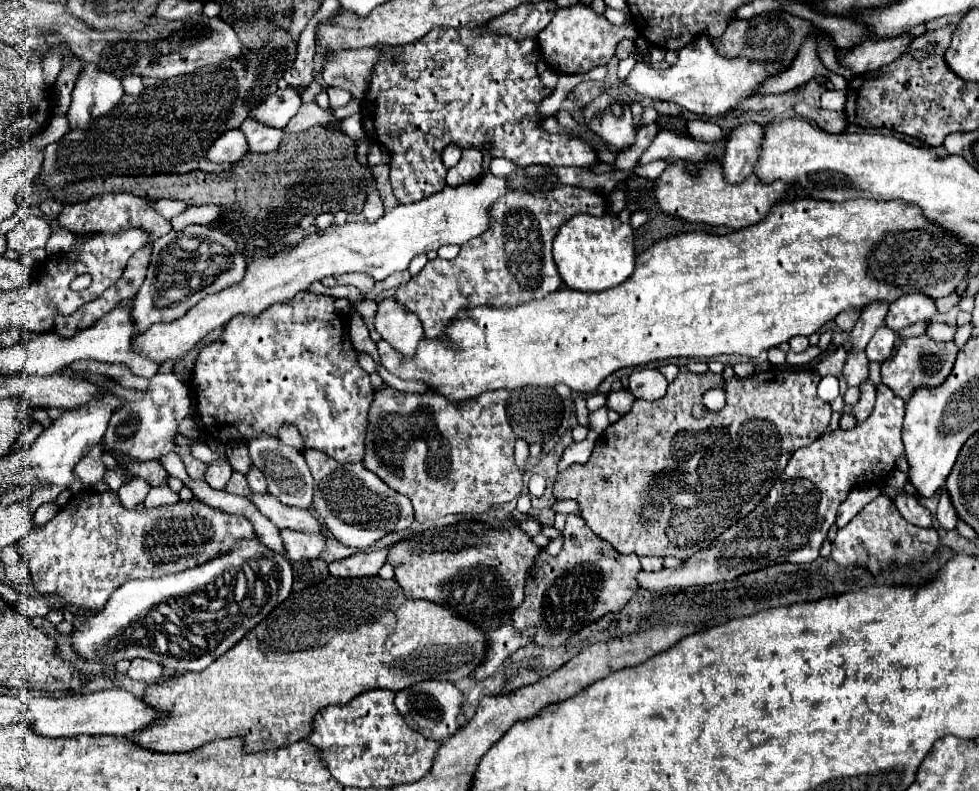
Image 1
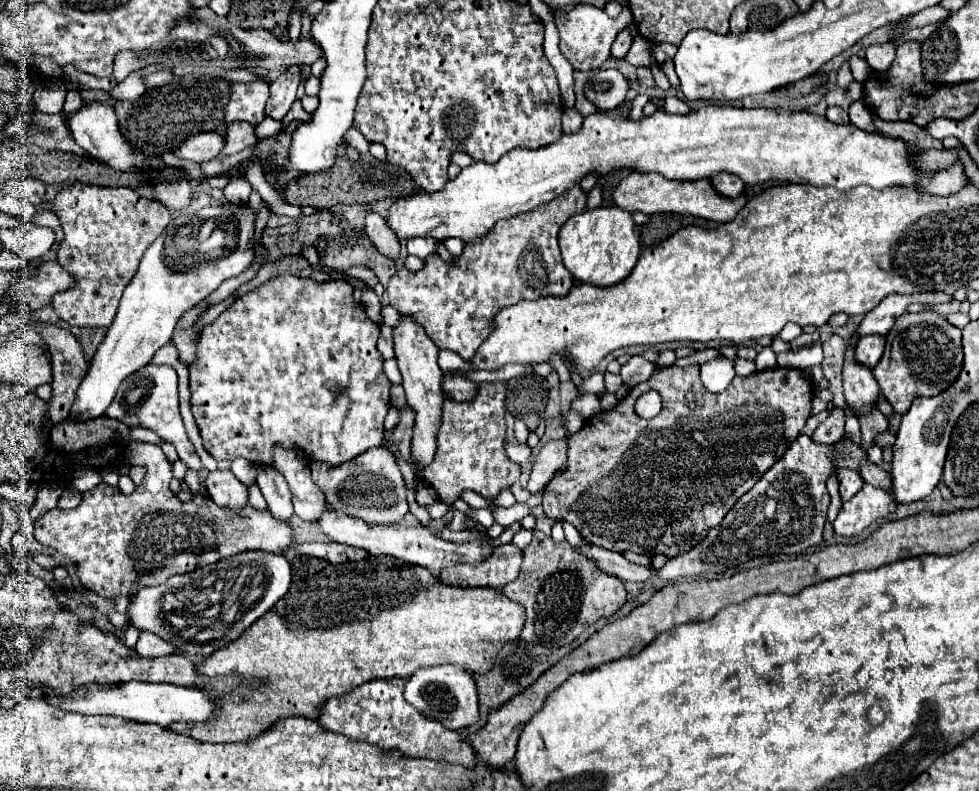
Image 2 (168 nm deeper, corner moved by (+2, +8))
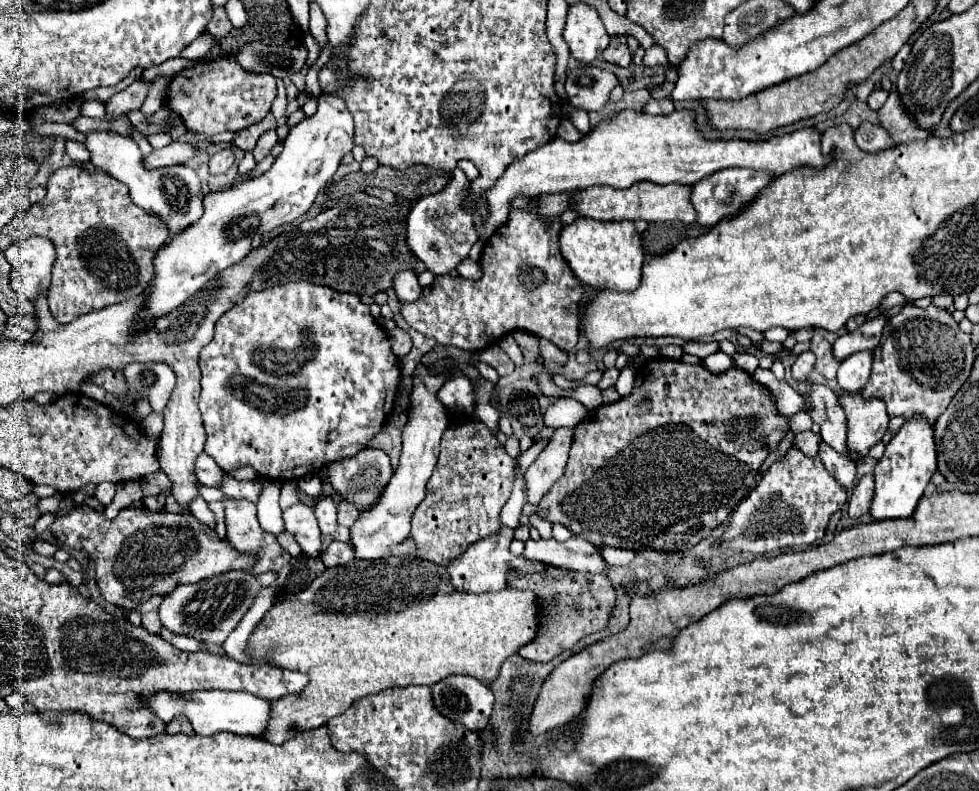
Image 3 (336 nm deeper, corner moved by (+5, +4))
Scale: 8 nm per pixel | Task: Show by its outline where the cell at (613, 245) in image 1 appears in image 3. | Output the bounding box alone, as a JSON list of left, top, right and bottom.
[560,216,644,292]

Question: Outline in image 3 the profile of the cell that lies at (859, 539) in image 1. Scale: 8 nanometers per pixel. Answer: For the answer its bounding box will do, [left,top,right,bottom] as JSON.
[848,474,874,518]

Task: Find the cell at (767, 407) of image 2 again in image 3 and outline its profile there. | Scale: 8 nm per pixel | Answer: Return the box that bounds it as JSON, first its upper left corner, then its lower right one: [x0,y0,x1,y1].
[538,358,788,552]

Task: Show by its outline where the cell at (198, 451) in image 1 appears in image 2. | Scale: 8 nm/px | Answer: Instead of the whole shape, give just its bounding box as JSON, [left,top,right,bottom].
[231,458,259,486]

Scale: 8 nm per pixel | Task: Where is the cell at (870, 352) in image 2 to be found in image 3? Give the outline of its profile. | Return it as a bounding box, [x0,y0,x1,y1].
[838,352,872,392]

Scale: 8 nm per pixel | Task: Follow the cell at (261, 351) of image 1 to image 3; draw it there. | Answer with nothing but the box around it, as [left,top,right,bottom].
[200,282,400,480]

